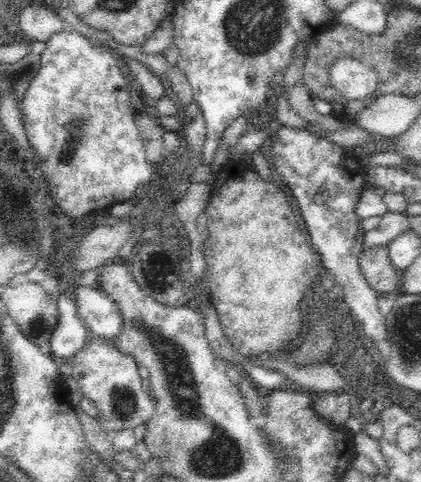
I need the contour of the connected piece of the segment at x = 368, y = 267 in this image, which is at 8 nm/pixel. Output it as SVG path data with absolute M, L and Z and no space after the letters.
M385 242L365 246L359 254L359 267L366 282L381 297L401 293L402 274L390 260Z

